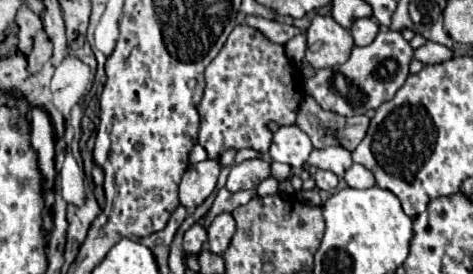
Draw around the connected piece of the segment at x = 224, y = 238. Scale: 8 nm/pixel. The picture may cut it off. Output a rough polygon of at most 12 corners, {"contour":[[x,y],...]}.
{"contour":[[231,213],[209,225],[209,251],[221,255],[235,233]]}

